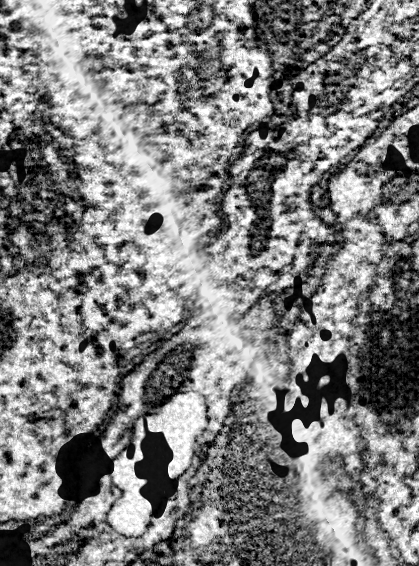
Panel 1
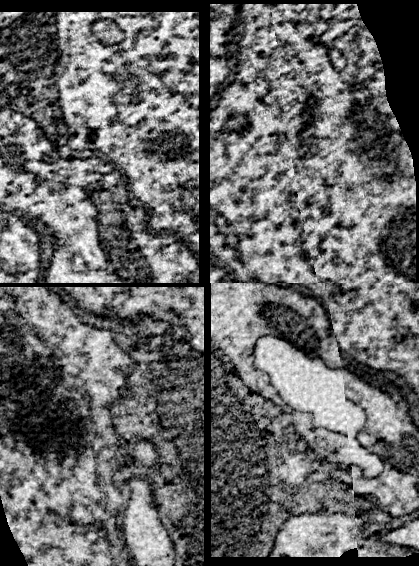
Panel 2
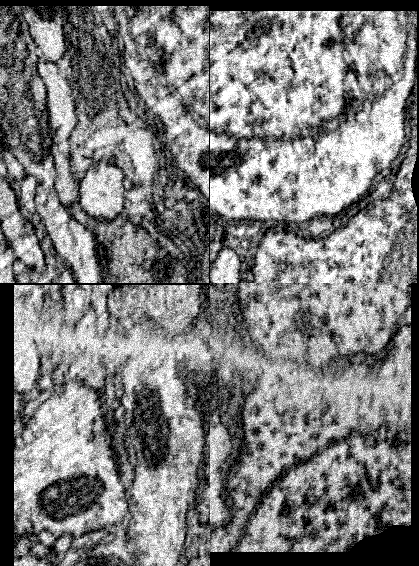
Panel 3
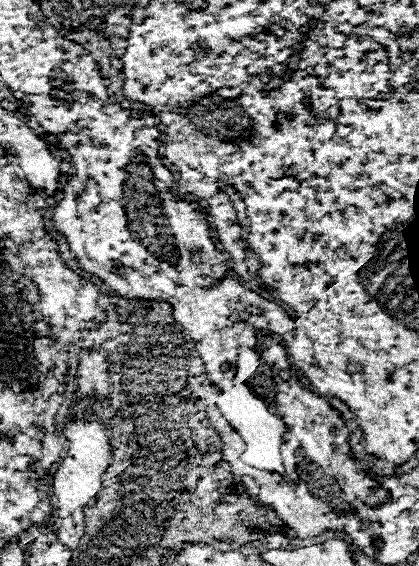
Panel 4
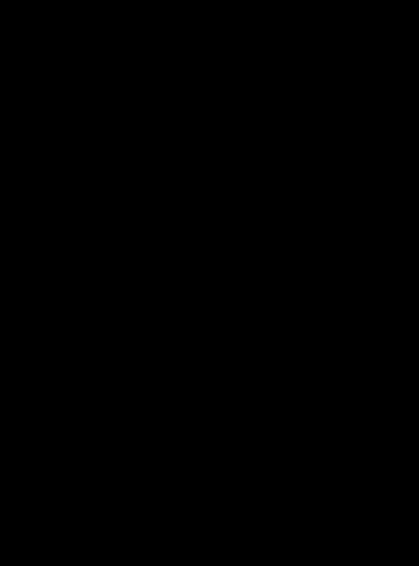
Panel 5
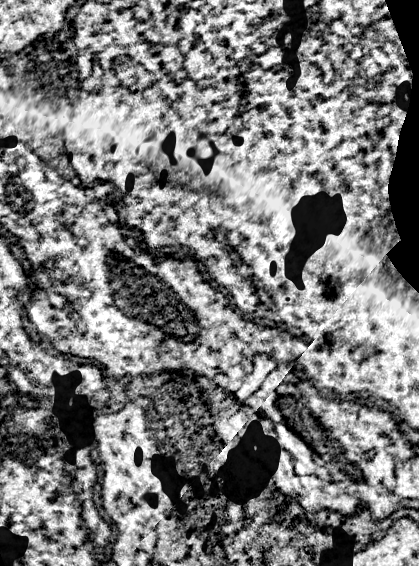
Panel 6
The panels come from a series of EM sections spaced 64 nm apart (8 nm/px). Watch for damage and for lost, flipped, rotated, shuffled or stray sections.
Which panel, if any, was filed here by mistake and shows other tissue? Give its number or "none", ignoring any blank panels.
3

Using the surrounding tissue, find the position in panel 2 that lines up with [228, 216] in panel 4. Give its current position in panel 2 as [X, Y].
[216, 230]

